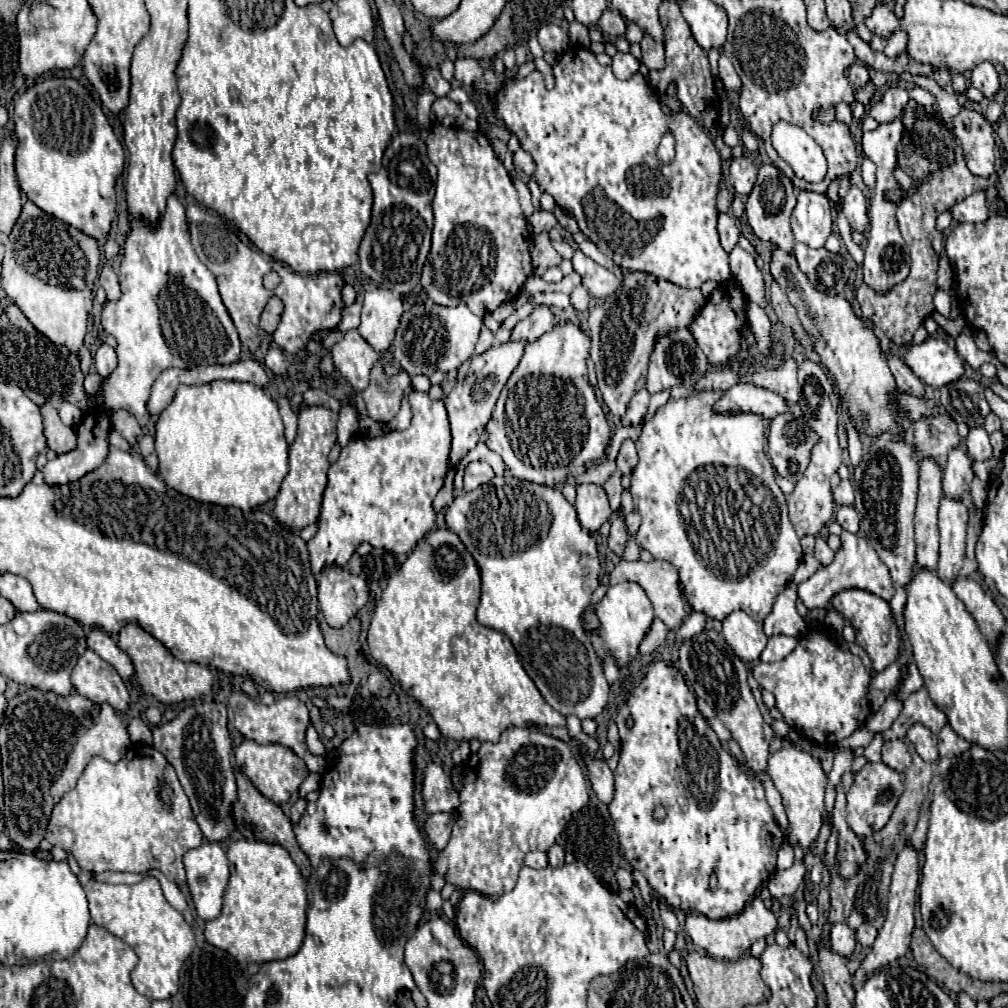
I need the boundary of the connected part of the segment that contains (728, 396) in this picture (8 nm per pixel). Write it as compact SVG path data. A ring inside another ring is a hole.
M736 384L716 404L718 412L756 412L762 418L774 418L790 412L790 404L776 392L754 384Z

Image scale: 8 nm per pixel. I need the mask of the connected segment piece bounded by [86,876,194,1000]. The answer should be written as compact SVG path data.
M146 876L138 884L106 884L90 878L86 884L86 894L90 902L92 922L104 926L108 932L126 942L136 954L138 964L130 972L132 986L136 992L150 1000L168 1000L178 992L180 968L194 948L192 928L184 922L182 914L174 910L154 876Z

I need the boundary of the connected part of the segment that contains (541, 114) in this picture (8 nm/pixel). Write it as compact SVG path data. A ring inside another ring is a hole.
M568 48L564 52L564 56L560 56L560 60L552 66L552 74L556 80L554 90L546 90L544 86L544 76L534 70L530 72L524 80L516 80L512 76L506 78L506 84L494 94L486 94L486 98L492 102L494 112L498 116L498 120L520 140L520 146L532 154L534 162L536 162L536 176L532 176L542 192L548 192L556 204L566 210L576 222L578 228L584 232L584 236L594 242L606 256L610 254L612 260L620 266L626 268L630 272L648 272L660 280L670 280L682 288L700 288L702 282L706 280L716 280L716 282L726 282L730 276L730 266L728 266L728 254L722 250L720 240L718 240L718 232L716 232L716 218L718 218L718 208L716 208L716 190L718 190L718 182L720 182L720 154L712 142L710 132L706 132L704 128L700 128L696 124L696 120L692 120L688 114L678 112L678 114L664 114L660 108L660 102L654 94L654 90L648 86L646 78L642 74L632 76L630 80L618 80L612 72L610 66L602 66L600 62L596 62L596 56L590 50L584 48ZM666 130L672 132L674 142L676 142L676 156L670 164L662 164L656 156L656 150L660 146L662 136L666 134Z

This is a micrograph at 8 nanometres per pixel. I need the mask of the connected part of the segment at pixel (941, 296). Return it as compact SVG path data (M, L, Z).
M936 290L936 294L934 294L934 310L938 312L938 314L942 314L942 316L950 316L950 308L952 308L952 298L950 298L950 294L948 292L944 292L944 290Z

